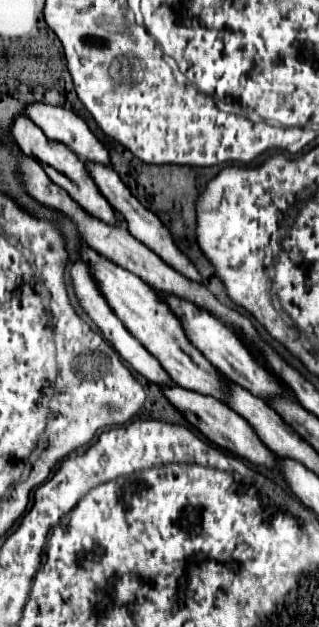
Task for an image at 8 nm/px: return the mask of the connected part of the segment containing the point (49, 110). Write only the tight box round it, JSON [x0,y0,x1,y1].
[24,103,110,163]

